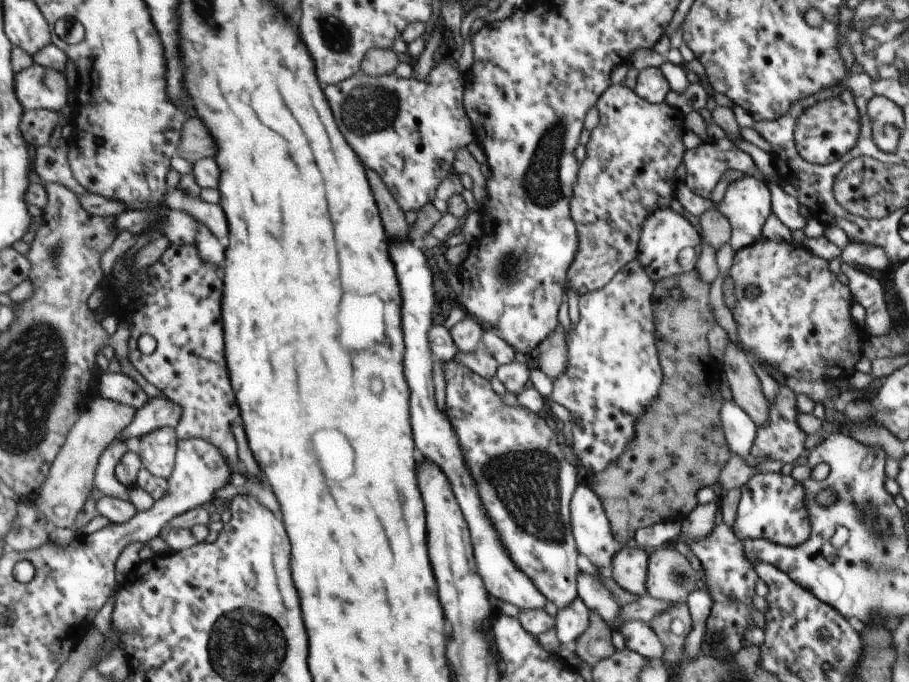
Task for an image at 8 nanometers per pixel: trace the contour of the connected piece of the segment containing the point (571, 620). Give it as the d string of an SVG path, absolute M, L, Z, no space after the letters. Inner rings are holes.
M577 594L577 600L573 600L569 606L557 610L555 634L563 648L573 648L575 640L585 632L587 618L589 618L587 612L589 612L589 608L585 608L579 594Z

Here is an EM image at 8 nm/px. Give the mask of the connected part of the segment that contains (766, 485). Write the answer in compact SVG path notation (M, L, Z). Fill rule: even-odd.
M759 472L755 474L741 490L741 498L737 504L737 516L731 526L735 536L743 540L765 538L773 544L795 548L803 544L811 534L811 522L807 508L803 506L805 490L803 484L793 480L791 476L783 476L781 472Z

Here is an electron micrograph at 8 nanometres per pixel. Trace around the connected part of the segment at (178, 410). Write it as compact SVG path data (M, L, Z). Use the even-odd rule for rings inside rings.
M151 398L141 410L137 410L133 424L121 432L123 440L137 438L141 440L143 436L161 430L161 428L177 428L183 418L183 408L169 398Z

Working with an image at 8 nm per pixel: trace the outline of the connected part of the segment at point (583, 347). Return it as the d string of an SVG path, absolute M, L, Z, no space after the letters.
M633 260L627 268L621 268L621 272L617 272L617 276L613 276L613 280L605 284L605 288L597 288L597 292L585 292L583 296L579 296L579 322L569 324L571 330L563 334L567 366L565 372L553 380L553 390L547 400L563 406L569 414L577 416L575 424L571 426L571 446L587 476L601 472L603 468L607 468L609 462L615 462L627 452L629 444L637 436L637 424L643 410L653 402L659 392L663 372L659 366L655 322L651 314L651 290L653 282L647 270L643 270L639 262Z

